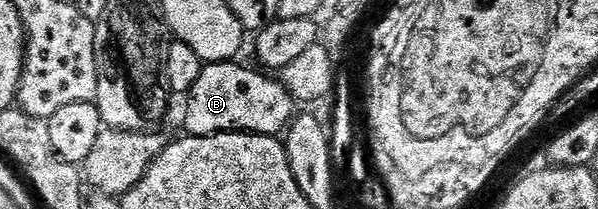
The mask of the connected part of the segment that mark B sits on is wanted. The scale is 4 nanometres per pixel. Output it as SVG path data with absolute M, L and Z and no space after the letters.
M234 60L213 61L202 66L199 78L191 85L189 94L191 102L187 105L187 125L192 134L226 133L231 130L250 131L253 133L278 134L278 129L286 130L296 116L295 101L291 98L292 90L274 81L266 72L258 73L255 69L246 69L243 65L235 65Z

